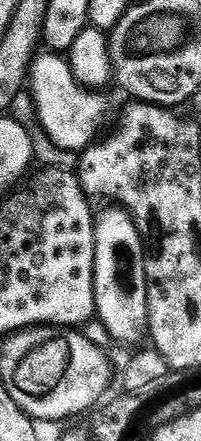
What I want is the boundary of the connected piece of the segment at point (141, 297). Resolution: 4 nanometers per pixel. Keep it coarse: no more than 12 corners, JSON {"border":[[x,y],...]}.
{"border":[[118,206],[95,222],[95,316],[149,336],[147,254]]}

